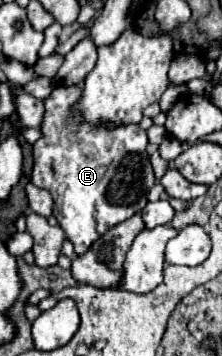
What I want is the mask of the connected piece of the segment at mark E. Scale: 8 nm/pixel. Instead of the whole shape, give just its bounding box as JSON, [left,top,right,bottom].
[36,85,156,255]

